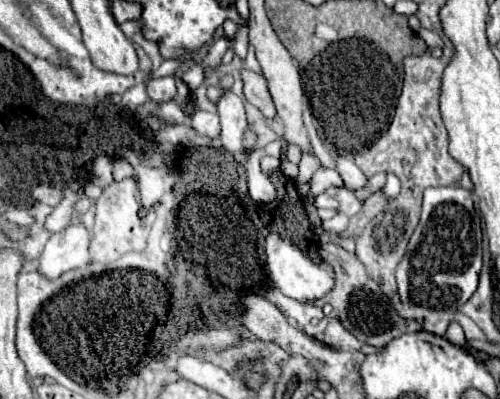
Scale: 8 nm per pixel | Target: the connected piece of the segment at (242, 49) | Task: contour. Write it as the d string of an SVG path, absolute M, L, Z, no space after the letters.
M240 26L240 32L238 32L238 38L236 38L236 44L234 44L234 52L244 58L246 56L246 48L248 48L248 30L244 26Z

